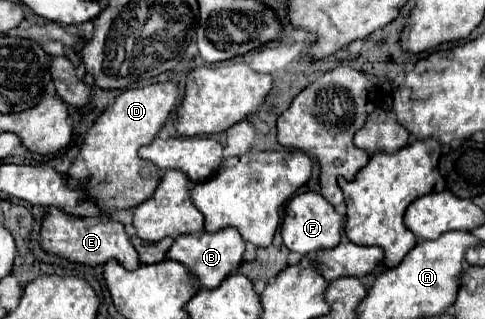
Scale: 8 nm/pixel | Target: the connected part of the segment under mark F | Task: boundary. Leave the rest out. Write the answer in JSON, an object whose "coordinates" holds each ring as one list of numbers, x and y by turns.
{"coordinates":[[305,192,297,194,285,208,283,224,281,224,281,236,285,246,291,252,297,254,309,254,323,248,335,248,339,244,339,238,345,230,345,216,341,216,321,194,317,192]]}

